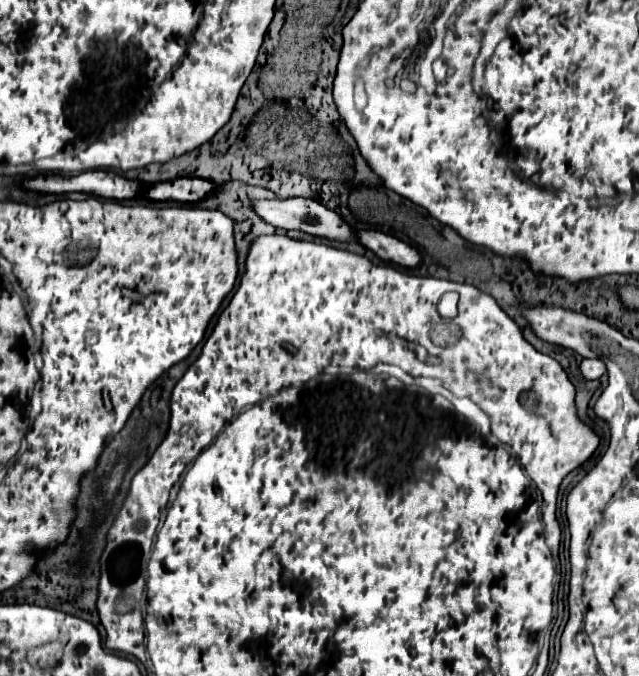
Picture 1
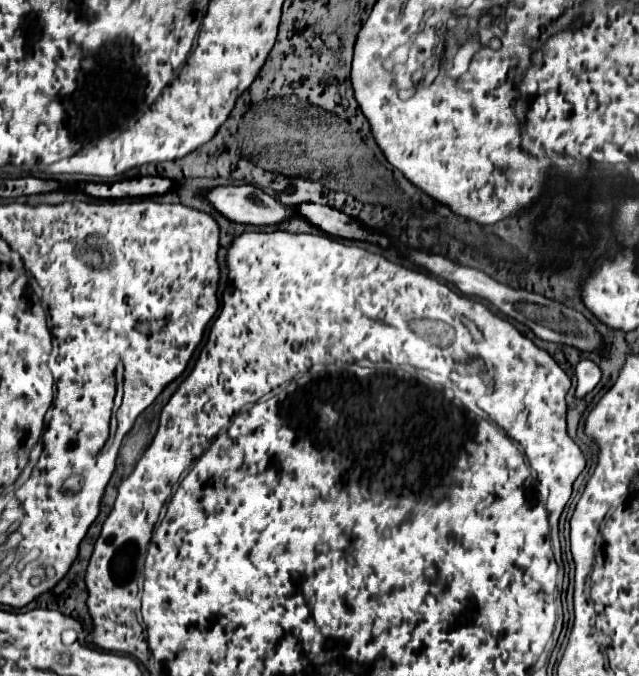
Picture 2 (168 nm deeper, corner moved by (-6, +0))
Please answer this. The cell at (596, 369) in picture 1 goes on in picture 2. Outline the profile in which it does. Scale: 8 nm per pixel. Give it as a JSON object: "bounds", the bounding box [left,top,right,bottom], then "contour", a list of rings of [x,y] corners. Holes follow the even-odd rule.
{"bounds":[575,360,601,398],"contour":[[[581,360],[575,366],[575,376],[577,376],[577,388],[575,388],[575,398],[583,398],[589,394],[601,380],[601,370],[595,362],[591,360]]]}

